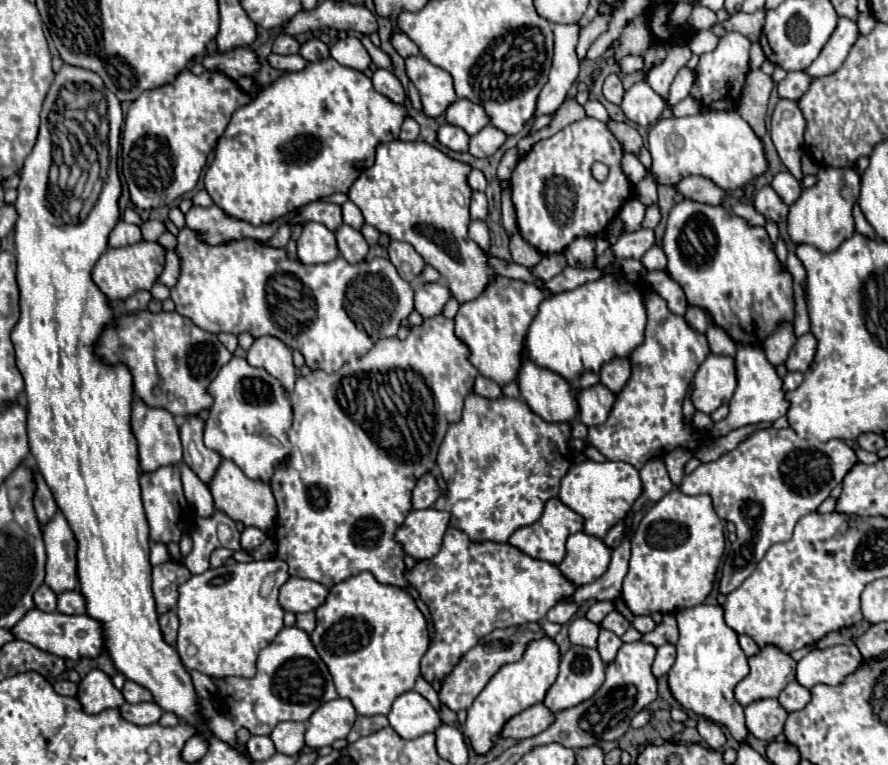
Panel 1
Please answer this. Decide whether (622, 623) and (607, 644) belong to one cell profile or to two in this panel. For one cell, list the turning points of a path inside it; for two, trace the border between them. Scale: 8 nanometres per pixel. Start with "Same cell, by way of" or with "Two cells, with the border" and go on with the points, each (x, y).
Two cells, with the border (599, 626), (604, 627), (604, 629), (607, 629), (608, 631), (612, 631), (612, 633), (615, 633), (616, 635), (618, 635), (618, 637), (620, 637)

